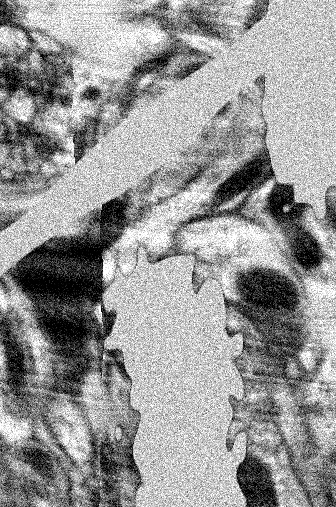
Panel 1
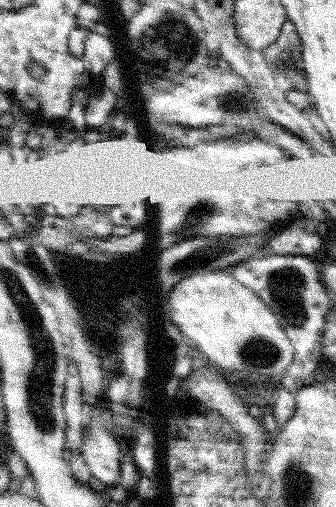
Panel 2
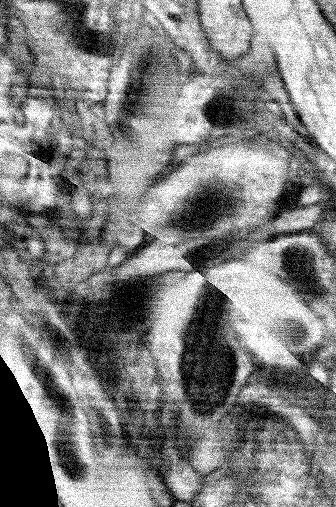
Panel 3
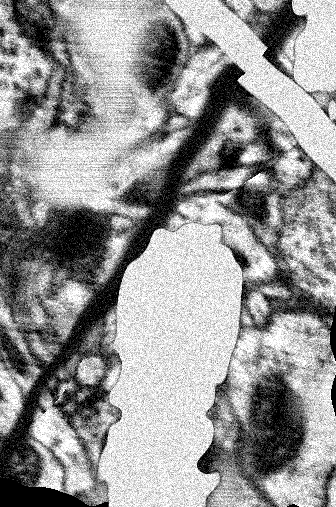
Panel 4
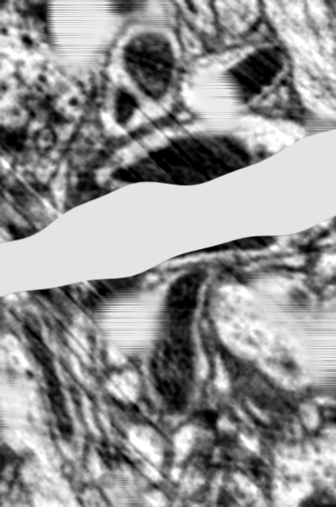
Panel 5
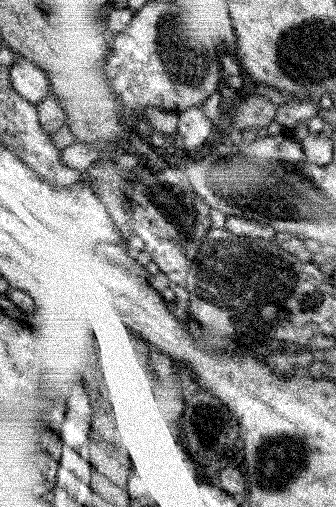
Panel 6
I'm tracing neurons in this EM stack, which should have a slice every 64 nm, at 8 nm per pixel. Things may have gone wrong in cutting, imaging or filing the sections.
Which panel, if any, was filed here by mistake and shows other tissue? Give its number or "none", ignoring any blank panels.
6

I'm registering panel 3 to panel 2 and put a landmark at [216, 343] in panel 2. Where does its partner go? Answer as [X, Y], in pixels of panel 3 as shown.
[268, 349]

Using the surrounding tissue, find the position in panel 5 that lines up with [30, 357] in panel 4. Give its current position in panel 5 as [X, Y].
[82, 426]

